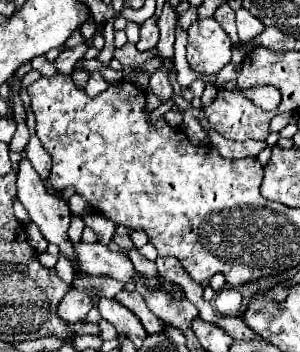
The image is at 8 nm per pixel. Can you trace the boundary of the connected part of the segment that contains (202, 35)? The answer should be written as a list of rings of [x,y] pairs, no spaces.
[[[214,17],[190,25],[186,49],[190,67],[202,75],[216,75],[232,57],[232,41]]]

